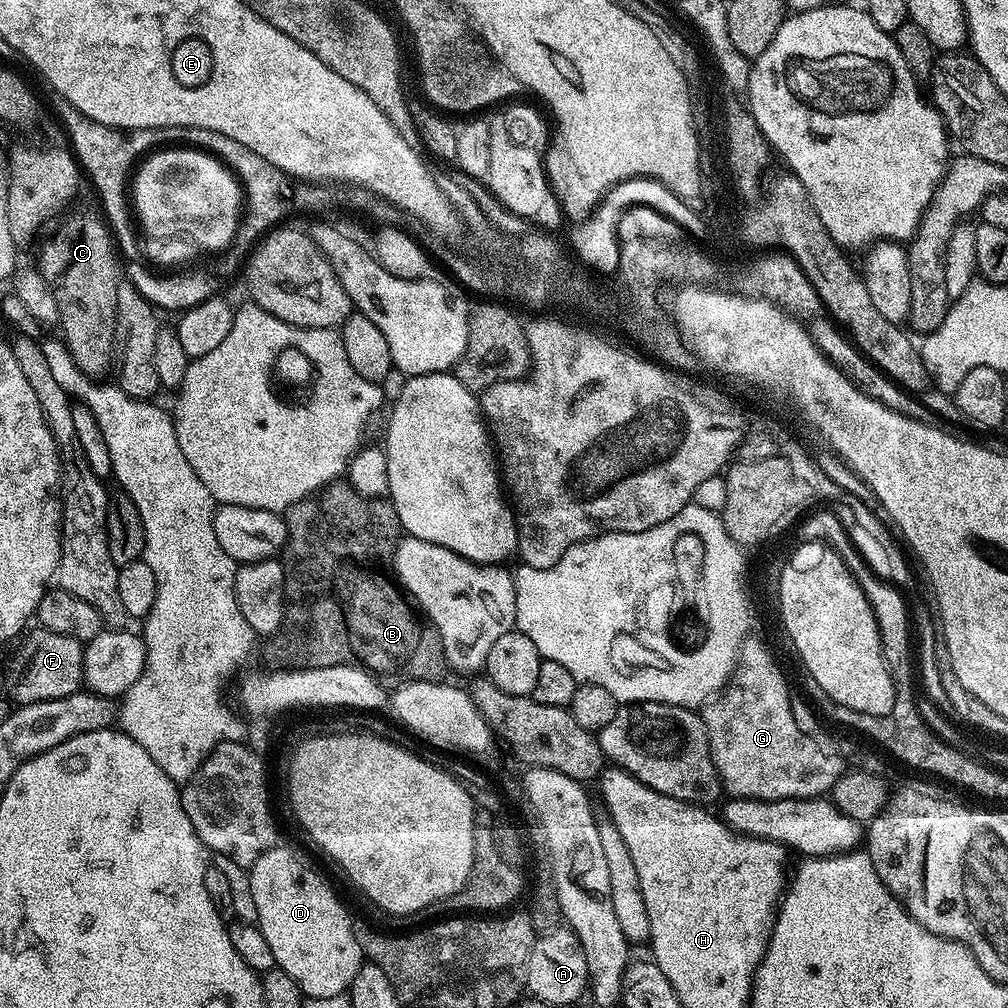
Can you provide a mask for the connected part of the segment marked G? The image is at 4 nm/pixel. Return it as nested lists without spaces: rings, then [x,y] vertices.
[[[755,638],[745,640],[740,646],[740,659],[736,666],[736,671],[732,673],[732,679],[728,681],[726,687],[703,709],[704,725],[710,738],[710,752],[714,758],[714,764],[720,774],[722,788],[725,793],[736,798],[746,800],[806,800],[809,798],[820,798],[831,793],[833,786],[838,782],[838,778],[846,771],[846,760],[832,760],[832,756],[824,756],[820,748],[816,748],[815,735],[806,733],[800,729],[800,724],[796,721],[796,716],[792,713],[792,700],[788,697],[788,684],[784,681],[784,676],[780,673],[780,668],[776,665],[776,660],[764,649],[764,644]]]

